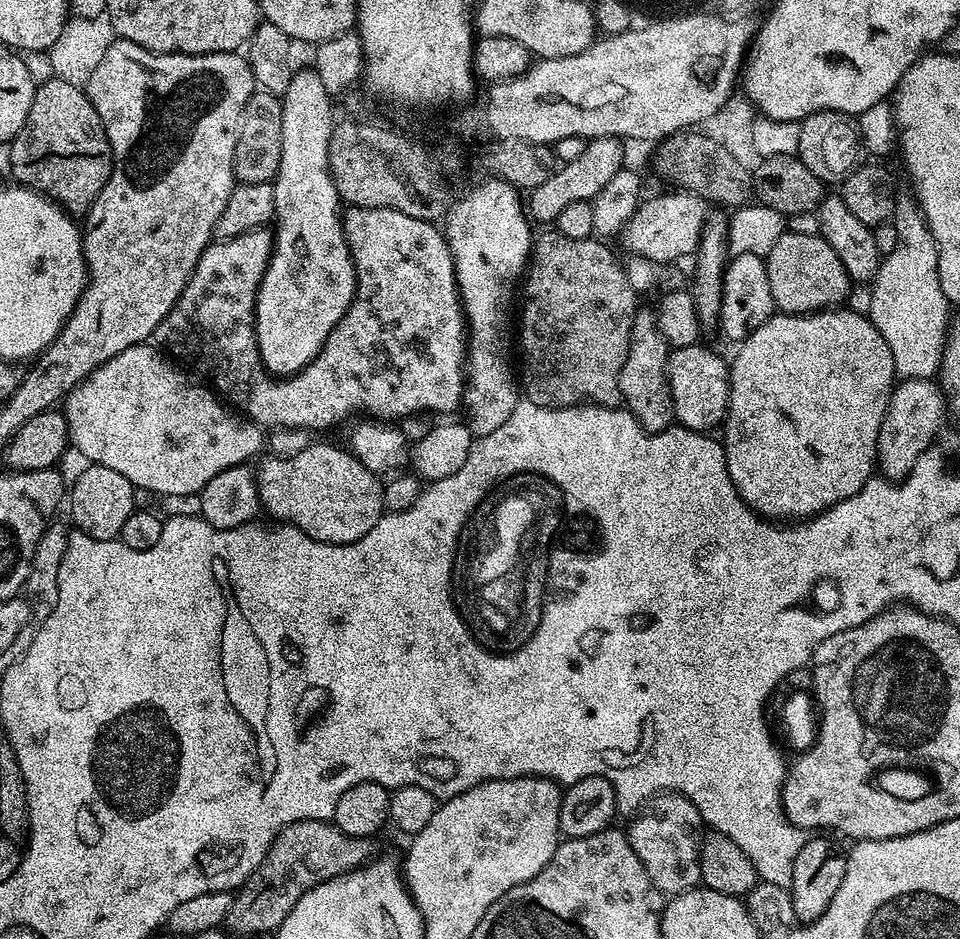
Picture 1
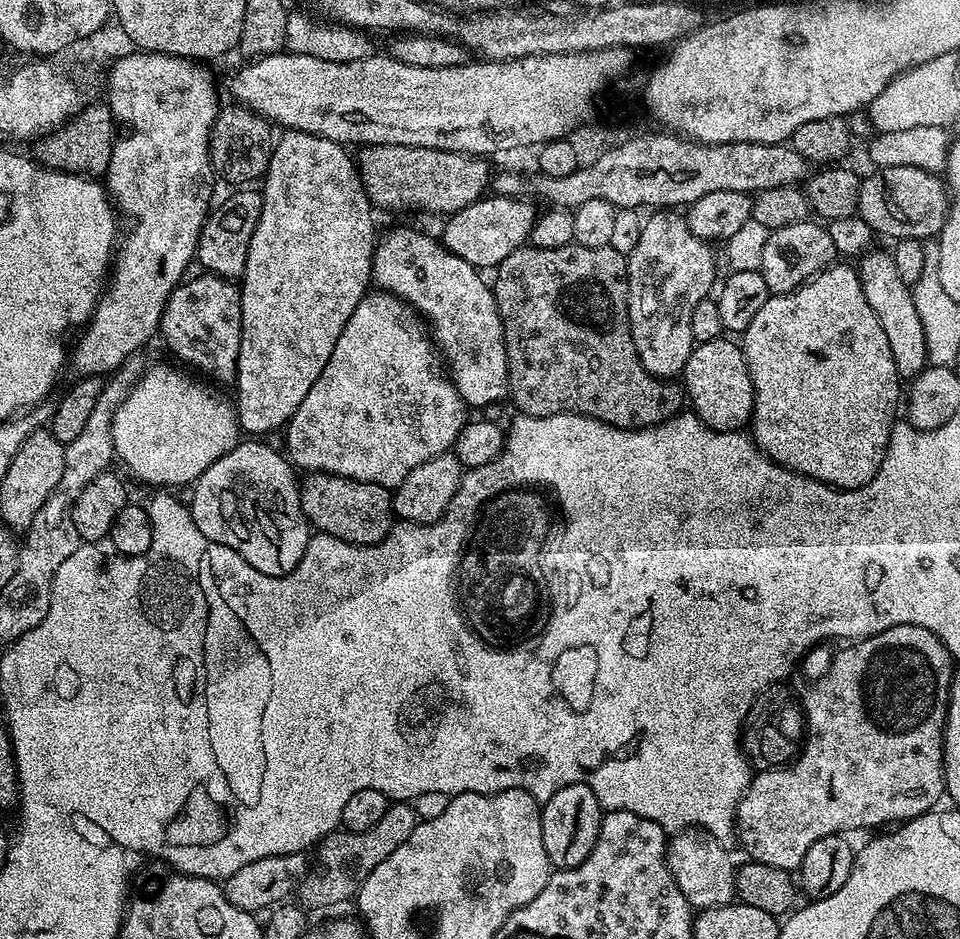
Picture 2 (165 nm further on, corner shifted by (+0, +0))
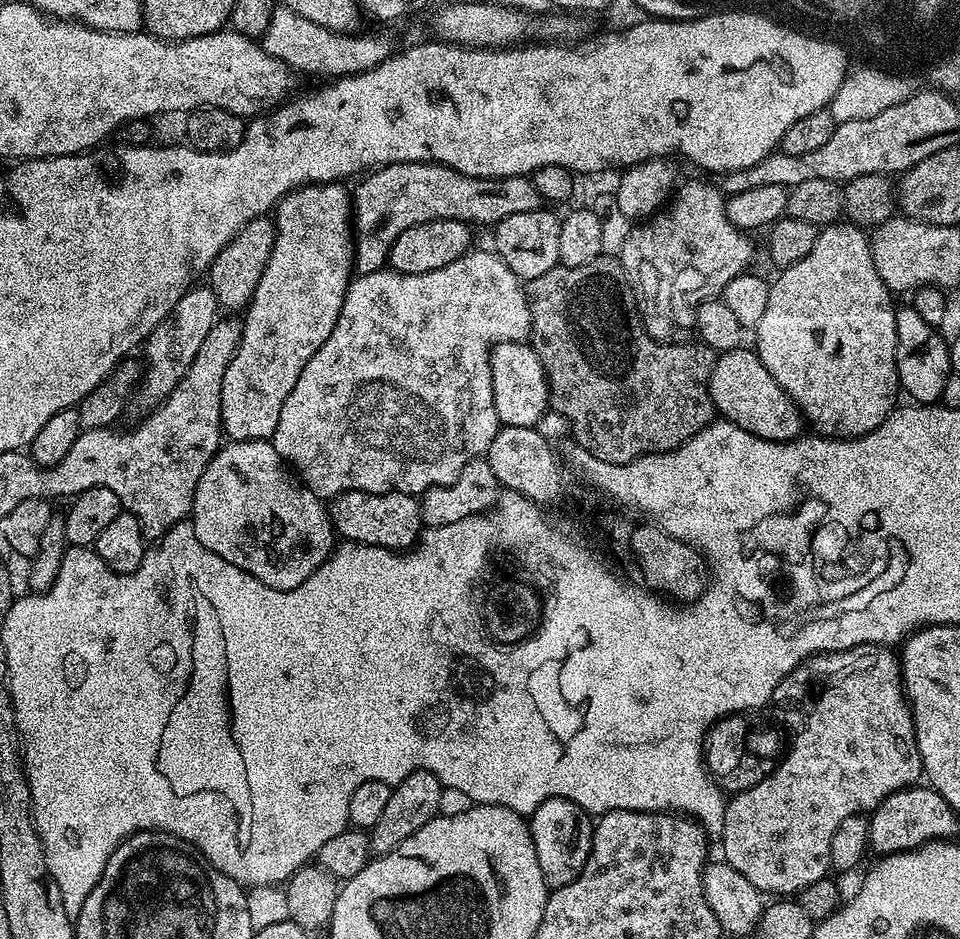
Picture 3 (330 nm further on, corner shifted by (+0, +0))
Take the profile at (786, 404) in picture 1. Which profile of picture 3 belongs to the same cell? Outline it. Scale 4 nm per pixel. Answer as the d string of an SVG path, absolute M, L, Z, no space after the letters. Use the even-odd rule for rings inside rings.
M851 222L821 227L814 246L810 246L810 254L781 272L784 273L776 281L771 281L766 314L762 314L762 322L754 329L756 355L819 435L833 438L866 435L897 407L900 379L896 369L897 305L892 304L888 287L878 278L865 229Z

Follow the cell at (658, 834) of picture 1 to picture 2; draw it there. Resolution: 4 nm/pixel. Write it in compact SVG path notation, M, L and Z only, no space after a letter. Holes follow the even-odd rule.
M699 828L675 833L668 842L668 865L674 882L686 894L693 909L703 910L726 906L736 900L736 869L733 853L719 844L715 836Z

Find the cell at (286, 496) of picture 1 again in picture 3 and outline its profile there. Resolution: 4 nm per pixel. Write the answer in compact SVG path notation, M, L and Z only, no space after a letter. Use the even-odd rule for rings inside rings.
M344 492L331 501L330 515L337 537L344 536L340 538L357 544L389 548L392 552L411 549L419 541L422 531L420 500L401 492Z

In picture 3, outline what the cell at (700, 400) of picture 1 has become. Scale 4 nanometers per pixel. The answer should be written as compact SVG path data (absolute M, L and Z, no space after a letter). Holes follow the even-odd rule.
M741 346L717 355L708 383L712 407L723 419L763 440L795 440L805 431L806 421L786 390L762 366L751 347Z

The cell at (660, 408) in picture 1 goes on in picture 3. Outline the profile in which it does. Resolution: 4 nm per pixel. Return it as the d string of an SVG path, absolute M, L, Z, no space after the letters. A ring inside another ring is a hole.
M688 180L684 185L683 184L684 181L675 189L674 195L655 216L647 217L647 219L637 223L635 227L631 229L629 237L626 238L626 242L623 243L622 250L618 257L620 265L624 267L624 273L628 276L628 282L632 285L632 293L636 295L636 309L640 312L640 320L644 323L644 329L647 330L655 340L659 340L661 344L674 344L687 341L689 337L693 335L696 327L694 305L701 300L719 297L724 291L726 282L730 282L730 278L734 278L738 273L745 271L745 269L751 265L748 263L752 260L752 244L744 237L747 235L745 235L741 229L732 225L728 220L726 206L724 205L726 199L725 193L721 191L717 185L716 189L714 185L707 184L704 180Z

